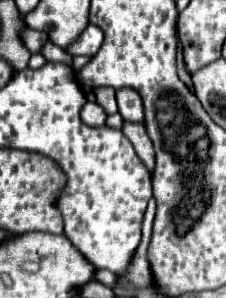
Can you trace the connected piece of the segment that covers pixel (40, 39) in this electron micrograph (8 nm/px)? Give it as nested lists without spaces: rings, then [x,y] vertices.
[[[25,30],[25,34],[23,34],[23,38],[25,38],[25,44],[29,46],[29,50],[33,52],[33,54],[37,54],[37,52],[41,52],[41,48],[47,44],[47,34],[45,32],[37,32],[37,30]]]

